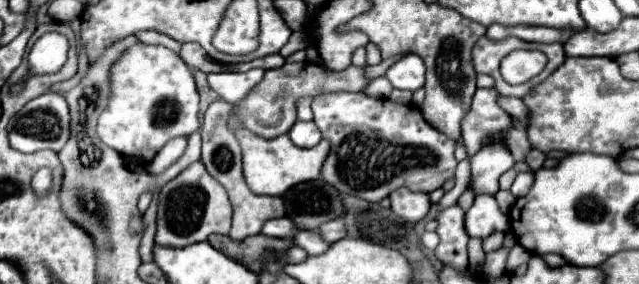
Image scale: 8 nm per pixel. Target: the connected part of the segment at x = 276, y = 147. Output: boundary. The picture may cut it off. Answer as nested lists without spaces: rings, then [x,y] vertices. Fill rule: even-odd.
[[[236,127],[234,135],[242,147],[244,155],[244,177],[256,195],[284,195],[290,187],[312,181],[320,177],[320,165],[324,165],[324,157],[328,157],[328,141],[320,141],[316,147],[300,149],[296,147],[288,135],[280,135],[272,141],[266,141],[244,127]]]

